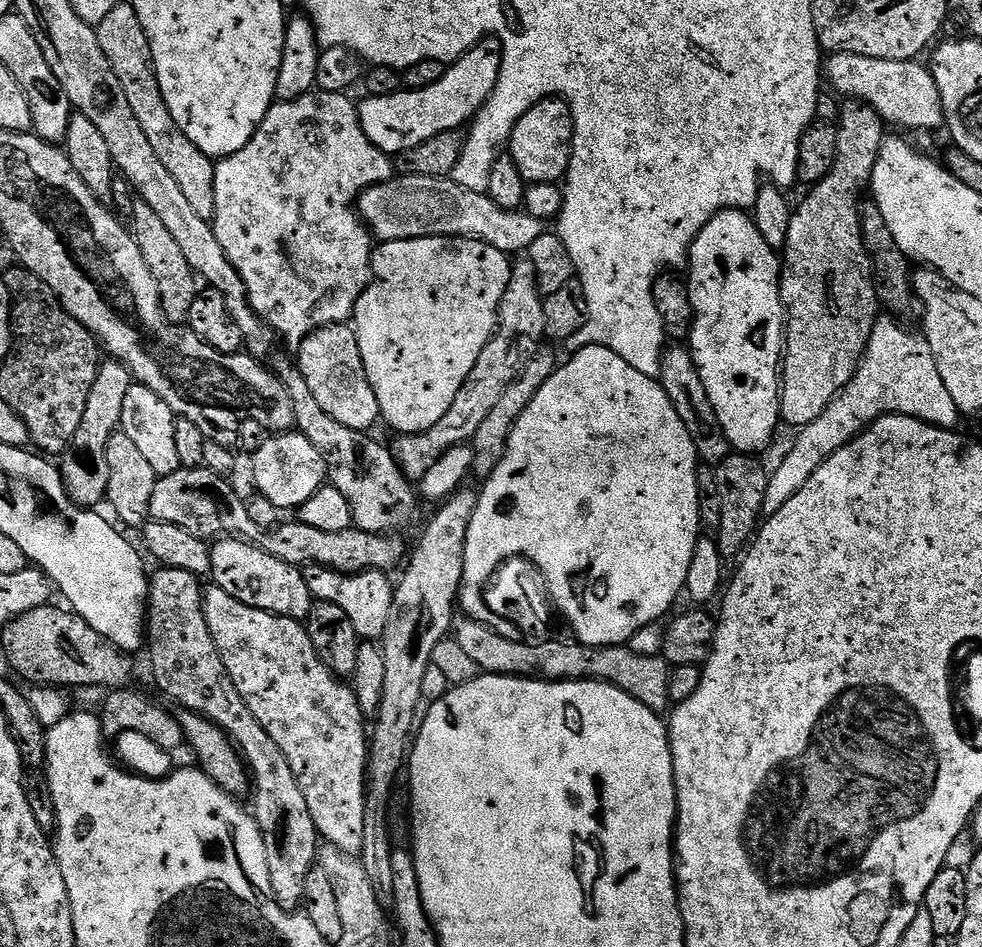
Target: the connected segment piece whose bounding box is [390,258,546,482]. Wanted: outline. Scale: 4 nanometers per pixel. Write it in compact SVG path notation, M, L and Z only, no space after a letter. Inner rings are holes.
M526 258L517 259L510 270L510 282L506 282L506 294L502 294L500 315L496 331L492 333L492 340L486 346L486 350L478 354L478 362L474 362L470 378L462 382L462 390L458 390L458 398L454 398L442 422L430 426L430 430L425 432L397 435L396 441L390 444L397 464L409 480L420 481L426 470L430 470L430 466L434 466L434 462L438 462L438 458L446 454L446 450L471 441L478 426L482 426L482 421L486 419L486 414L490 414L498 398L502 398L506 386L510 386L510 382L518 378L528 359L540 351L546 340L545 326L544 297L536 285L534 266Z

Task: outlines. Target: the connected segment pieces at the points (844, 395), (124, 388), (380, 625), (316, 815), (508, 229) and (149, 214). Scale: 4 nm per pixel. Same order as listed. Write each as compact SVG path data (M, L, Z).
M877 319L876 329L870 334L870 342L860 358L854 378L839 396L833 398L830 406L810 422L810 426L795 433L796 445L785 454L784 461L776 469L771 469L764 495L765 517L778 514L778 510L782 510L782 506L786 506L786 502L790 502L790 498L810 482L810 474L814 474L830 454L846 446L878 418L909 416L939 428L956 430L961 427L962 413L958 406L954 406L954 398L946 394L934 354L930 354L930 346L923 335L919 331L907 332L900 328L899 319L884 319Z
M105 359L96 371L94 382L90 386L90 398L86 398L86 410L68 449L58 460L60 477L68 497L80 508L95 509L96 504L103 505L110 486L110 466L106 463L106 446L110 438L118 431L122 418L122 405L126 402L126 393L134 383L132 372L121 360Z
M309 566L303 569L304 577L306 578L306 586L310 590L310 594L312 595L313 600L321 600L322 602L334 602L334 606L339 606L341 610L343 610L348 617L350 618L350 622L354 625L354 630L358 633L361 638L361 641L364 642L376 642L383 637L384 631L386 630L386 622L390 622L390 606L392 605L392 594L394 591L393 581L388 581L389 578L385 573L382 572L335 572L334 570L330 570L329 568L317 568L315 566Z
M212 586L209 589L209 592L207 589L203 593L206 626L210 626L210 638L214 638L214 646L222 658L222 666L226 670L226 674L230 674L230 682L234 682L238 694L242 694L242 702L246 702L246 706L250 706L250 714L254 714L254 718L258 718L258 722L262 722L262 730L266 730L266 734L270 734L270 738L274 738L274 746L278 746L278 750L282 750L286 762L290 762L290 770L294 770L294 778L302 790L302 795L306 798L306 806L310 806L310 818L314 818L314 826L316 831L320 833L321 841L325 845L337 848L343 852L358 854L362 850L364 842L364 815L366 814L368 802L366 795L368 736L366 735L366 718L358 706L358 698L341 677L332 673L320 661L318 654L314 650L314 642L310 642L310 634L307 627L301 621L291 620L278 614L270 614L266 610L258 610L254 606L246 606L246 602L238 602L238 598L226 594L226 590L221 588Z
M393 175L385 184L375 184L360 194L358 211L369 232L380 242L464 236L468 240L486 242L486 246L494 246L494 250L524 254L546 232L545 221L530 218L530 214L523 210L502 210L502 206L485 193L466 190L466 186L458 186L450 178L442 176Z
M135 199L133 216L130 219L130 231L135 238L136 245L146 261L146 268L150 270L158 286L160 306L172 324L183 325L190 310L190 302L196 297L198 291L198 280L186 256L179 249L178 242L171 236L170 230L160 221L155 213L144 200Z

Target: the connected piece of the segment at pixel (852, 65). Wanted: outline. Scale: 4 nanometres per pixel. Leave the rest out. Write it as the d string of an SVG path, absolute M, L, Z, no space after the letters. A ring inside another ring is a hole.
M834 52L826 60L826 80L837 88L832 87L841 97L870 105L884 119L885 125L898 124L902 128L928 132L944 124L942 98L932 73L916 60L866 58L849 52Z

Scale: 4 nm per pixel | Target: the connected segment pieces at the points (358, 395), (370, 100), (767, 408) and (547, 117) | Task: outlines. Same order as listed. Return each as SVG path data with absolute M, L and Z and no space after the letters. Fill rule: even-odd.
M327 324L324 328L316 328L308 335L294 356L302 378L306 378L306 386L314 393L318 406L334 418L334 422L342 422L355 432L367 433L381 419L378 398L374 394L374 386L370 386L370 378L366 378L366 366L362 362L362 350L358 350L358 338L355 327L348 324Z
M495 38L485 39L459 60L447 65L438 82L425 89L401 90L392 96L369 96L359 101L360 125L366 130L366 138L378 146L378 150L395 154L434 138L434 134L463 129L480 107L490 98L502 70L500 42Z
M727 208L724 212L719 212L694 238L691 248L688 249L686 257L686 283L690 302L692 303L692 331L690 333L690 351L698 374L702 378L702 386L706 386L706 394L710 398L710 406L714 406L714 414L718 414L718 422L726 434L729 445L740 454L760 454L760 451L772 440L772 435L776 432L776 427L781 427L780 419L780 381L782 379L782 357L784 355L784 338L786 335L786 313L784 303L780 301L780 265L781 257L777 249L772 248L758 234L758 226L752 221L751 215L747 211L738 208Z
M547 96L542 102L530 106L530 110L526 110L526 114L518 118L506 148L522 173L560 172L564 174L570 166L572 139L575 133L576 127L572 121L572 111L568 103L561 100L559 96Z

